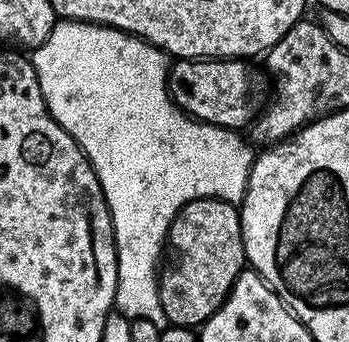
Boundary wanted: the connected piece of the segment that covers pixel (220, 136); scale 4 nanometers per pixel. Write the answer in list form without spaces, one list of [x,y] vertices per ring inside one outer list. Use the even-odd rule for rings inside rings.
[[[60,19],[43,45],[34,49],[33,63],[47,111],[81,146],[97,174],[109,206],[117,254],[114,311],[130,321],[148,320],[166,325],[165,310],[161,310],[159,297],[159,255],[165,252],[167,233],[171,231],[175,215],[194,200],[224,200],[242,205],[251,167],[255,164],[256,149],[246,139],[243,141],[236,129],[194,120],[181,111],[172,102],[167,89],[167,53],[154,48],[148,40],[119,28]]]

